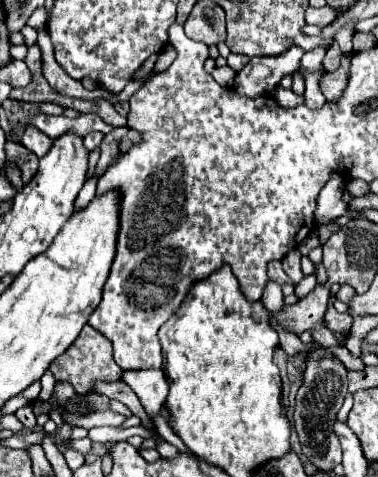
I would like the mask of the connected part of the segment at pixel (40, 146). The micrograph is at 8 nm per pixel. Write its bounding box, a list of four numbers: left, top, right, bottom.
[20,128,52,158]

